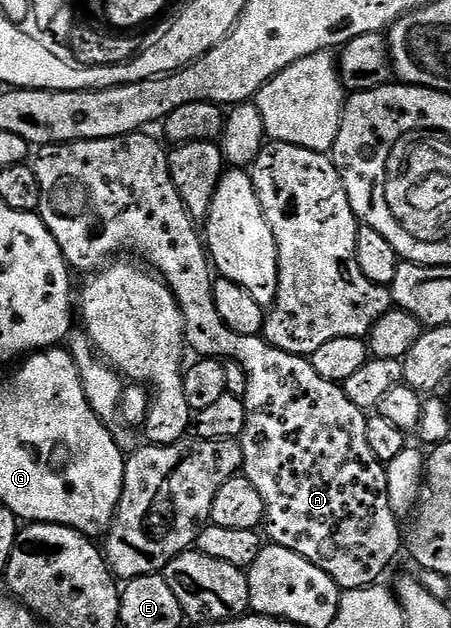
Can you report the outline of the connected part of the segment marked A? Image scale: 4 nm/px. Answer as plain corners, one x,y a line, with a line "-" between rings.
137,133
135,135
119,135
113,139
83,139
73,143
54,143
43,148
40,160
34,163
37,179
41,185
41,205
38,214
44,220
44,224
50,229
54,241
62,249
64,258
68,260
69,268
77,272
88,271
95,272
103,268
113,257
120,257
123,251
137,251
140,255
148,255
147,262
163,277
164,281
176,295
180,302
180,311
184,315
184,326
186,328
186,343
189,348
192,347
200,357
215,357
221,361
229,361
239,364
245,372
245,388
242,396
244,406
248,411
247,423
244,431
240,436
240,444
243,449
244,466
242,468
244,477
251,481
252,484
262,494
265,510
264,529
269,539
275,546
290,549
300,556
306,557
312,564
316,565
323,572
326,572
331,579
335,581
341,590
352,590
354,588
371,587
377,584
379,579
397,557
399,551
402,551
403,534
398,522
399,516
390,507
387,466
374,457
374,451
369,443
369,429
367,414
360,407
354,405
345,395
344,388
341,384
331,382
320,377
314,369
311,360
305,356
288,354
285,350
270,346
263,336
260,335
239,335
234,333
226,325
219,313
218,305
212,292
214,282
214,268
210,262
210,256
206,250
205,240
196,232
197,220
194,218
187,205
182,201
180,191
176,188
174,177
168,164
169,152
160,148
161,140
159,138
151,139
148,133

